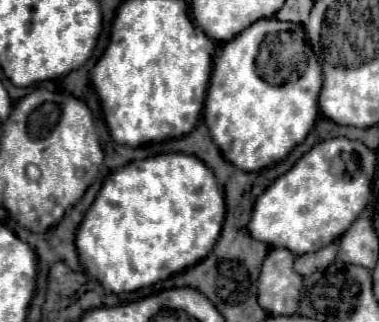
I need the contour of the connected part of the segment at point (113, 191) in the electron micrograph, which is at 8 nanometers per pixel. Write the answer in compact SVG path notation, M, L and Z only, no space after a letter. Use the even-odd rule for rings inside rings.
M172 152L134 160L105 179L78 228L76 250L106 292L136 292L208 256L220 236L224 212L223 189L196 156Z

